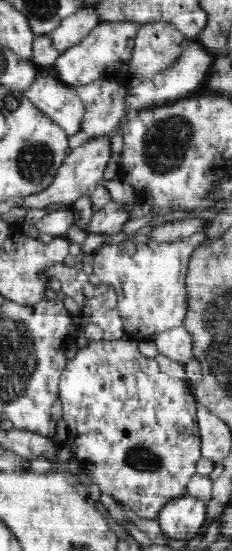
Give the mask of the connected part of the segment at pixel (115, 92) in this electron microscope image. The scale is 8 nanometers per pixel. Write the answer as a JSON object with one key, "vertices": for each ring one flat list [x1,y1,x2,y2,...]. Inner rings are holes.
{"vertices":[[100,80,74,89,84,106,82,130,89,137,107,134,119,124,123,118,124,86]]}

